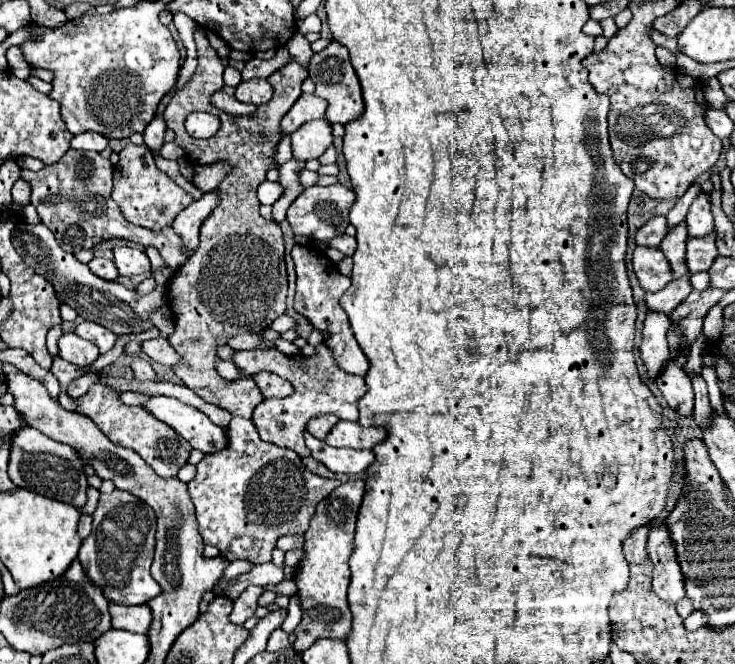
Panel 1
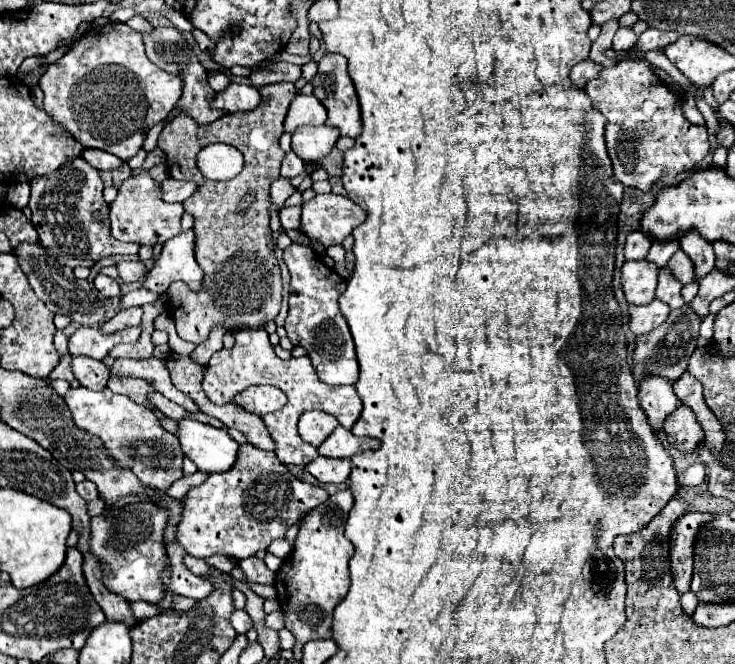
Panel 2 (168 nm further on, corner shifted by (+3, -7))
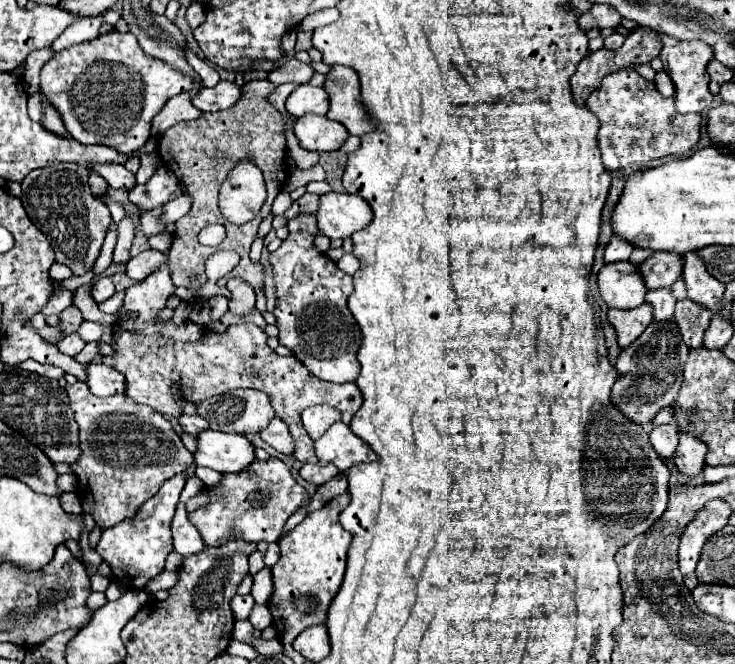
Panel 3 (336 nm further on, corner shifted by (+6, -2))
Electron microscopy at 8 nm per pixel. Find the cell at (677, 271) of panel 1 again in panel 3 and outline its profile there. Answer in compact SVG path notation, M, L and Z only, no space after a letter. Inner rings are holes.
M670 289L648 291L646 293L646 303L650 303L652 309L654 309L654 321L670 321L672 319L676 299L672 299Z

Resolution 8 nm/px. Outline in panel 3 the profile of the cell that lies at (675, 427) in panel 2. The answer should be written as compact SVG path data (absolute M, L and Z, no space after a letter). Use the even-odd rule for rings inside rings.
M680 435L680 443L674 459L680 473L688 477L698 475L706 467L704 457L706 457L706 447L704 443L700 443L700 439L692 439L692 435Z

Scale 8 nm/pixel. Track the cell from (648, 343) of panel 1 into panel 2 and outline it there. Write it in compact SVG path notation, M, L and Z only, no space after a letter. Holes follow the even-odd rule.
M645 376L643 380L639 380L639 402L649 416L653 430L657 432L663 428L663 420L667 418L667 414L677 408L679 398L675 396L669 380L661 376Z

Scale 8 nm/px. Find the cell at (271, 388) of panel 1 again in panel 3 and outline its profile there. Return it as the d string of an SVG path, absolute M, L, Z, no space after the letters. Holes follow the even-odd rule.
M234 389L210 397L198 405L198 413L208 421L210 429L240 435L260 433L274 419L270 399L256 389Z

